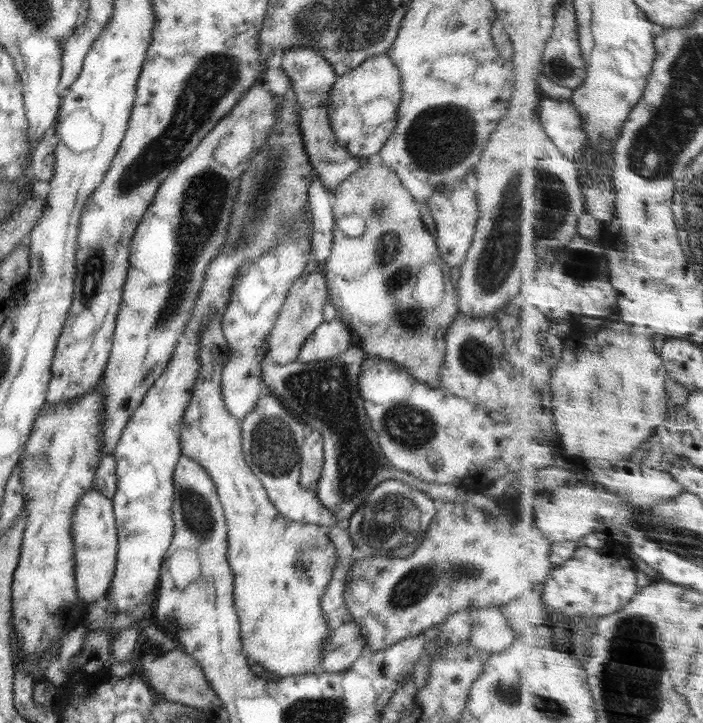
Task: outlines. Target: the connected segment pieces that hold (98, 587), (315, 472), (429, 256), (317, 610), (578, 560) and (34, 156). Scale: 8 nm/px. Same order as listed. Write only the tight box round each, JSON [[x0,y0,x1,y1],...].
[[71,488,119,604],[300,426,323,488],[320,158,458,390],[181,319,336,679],[543,546,638,618],[31,128,58,182]]

